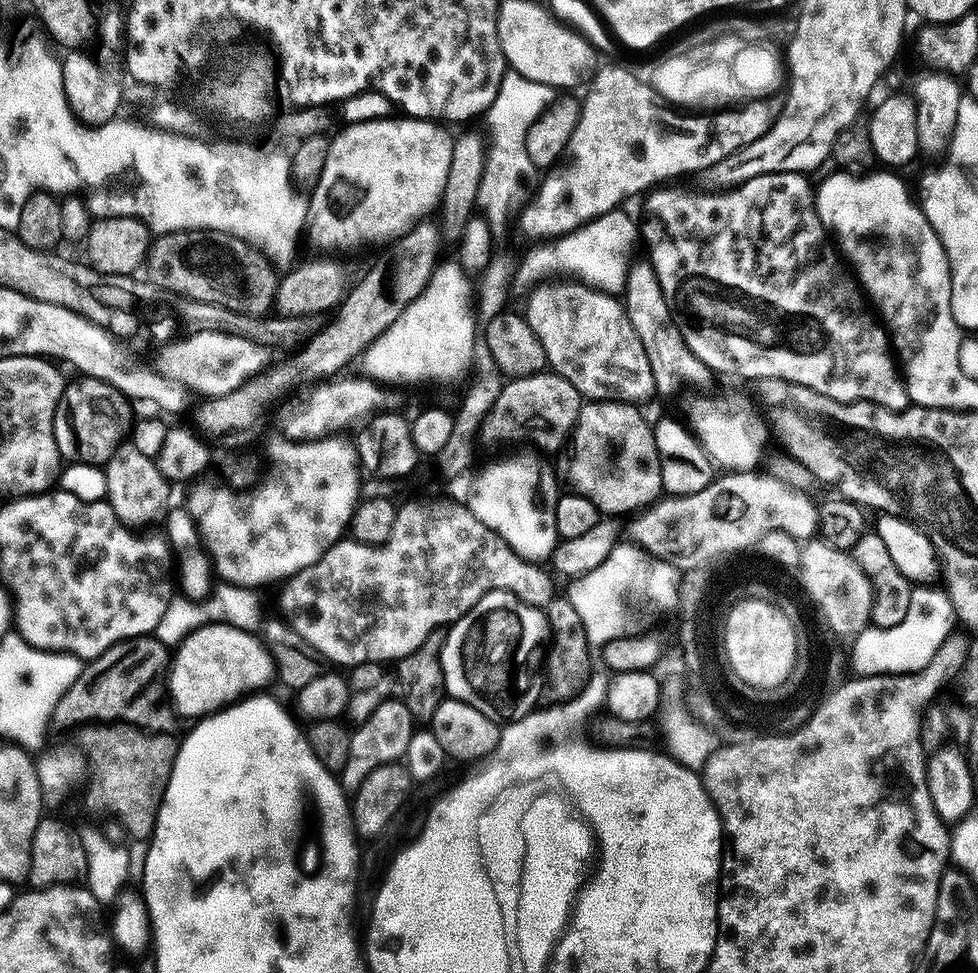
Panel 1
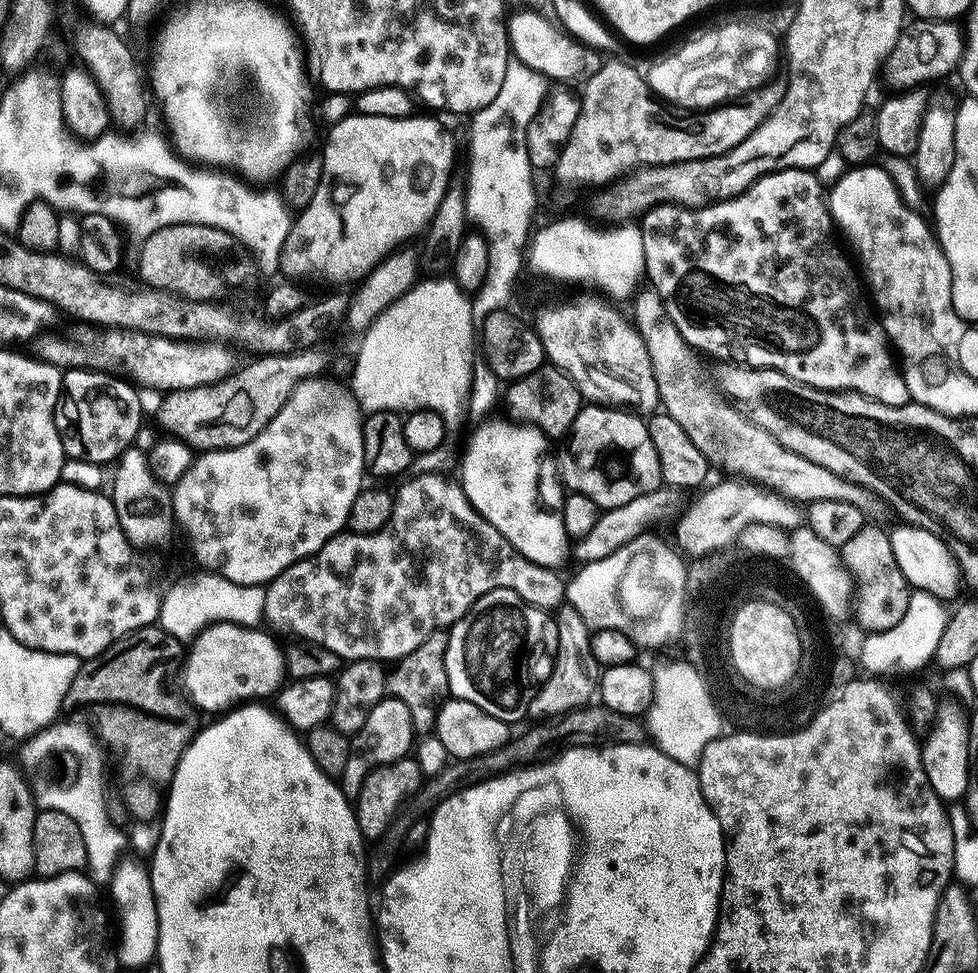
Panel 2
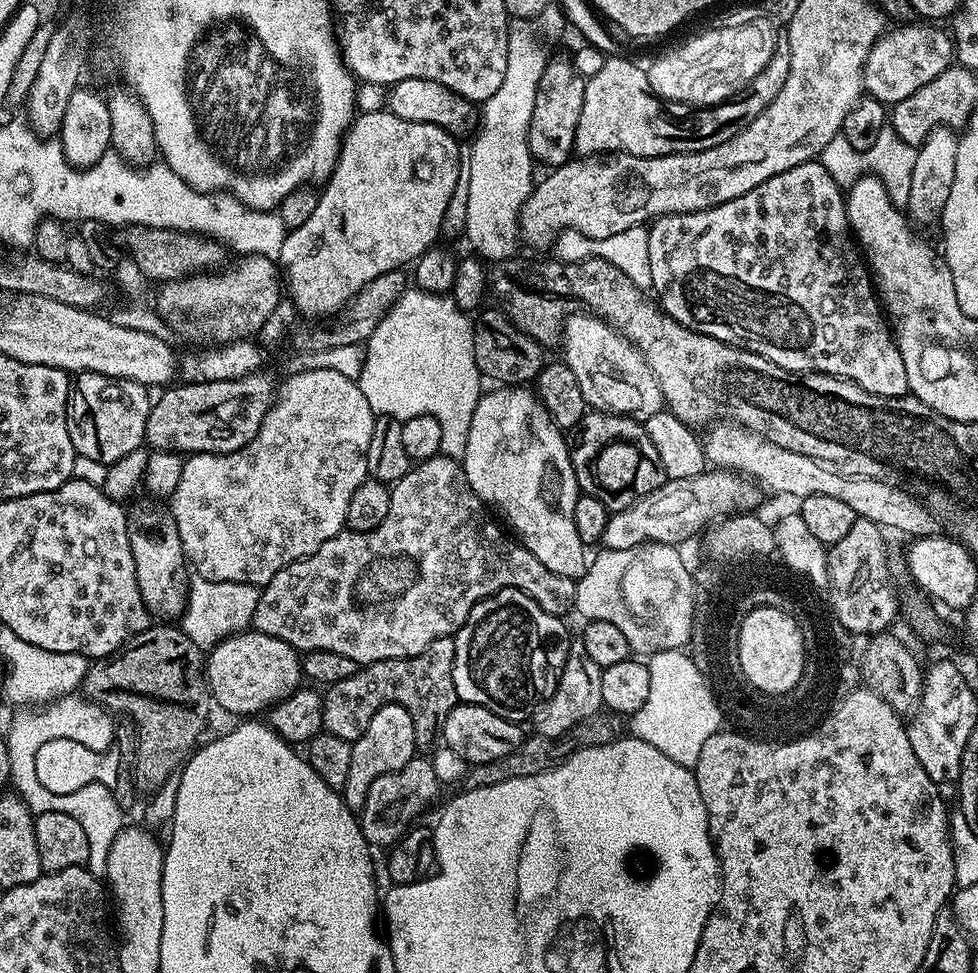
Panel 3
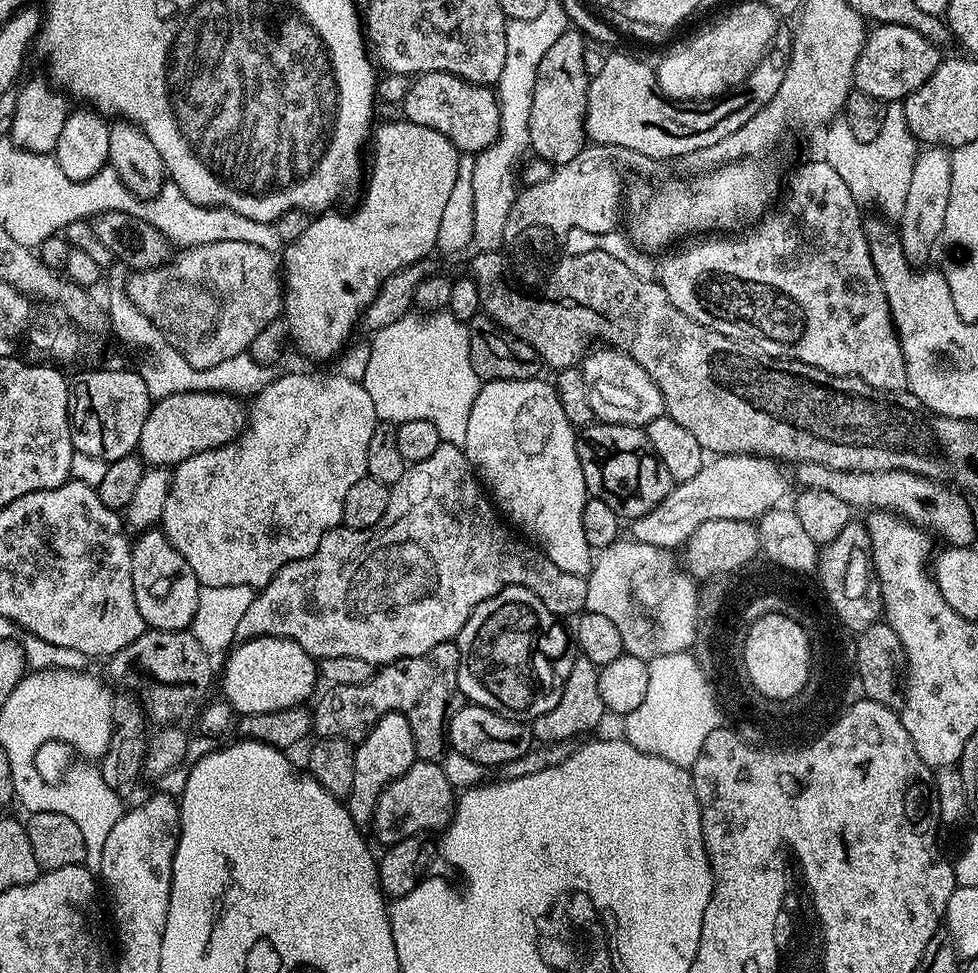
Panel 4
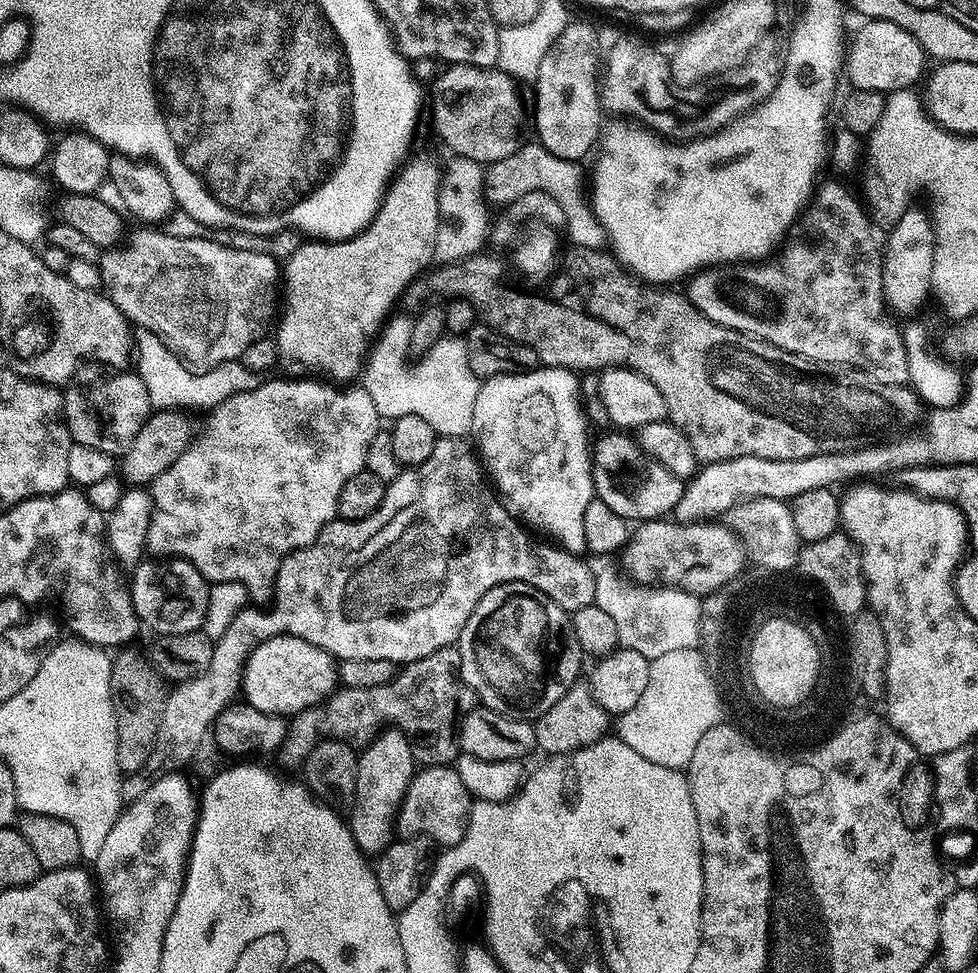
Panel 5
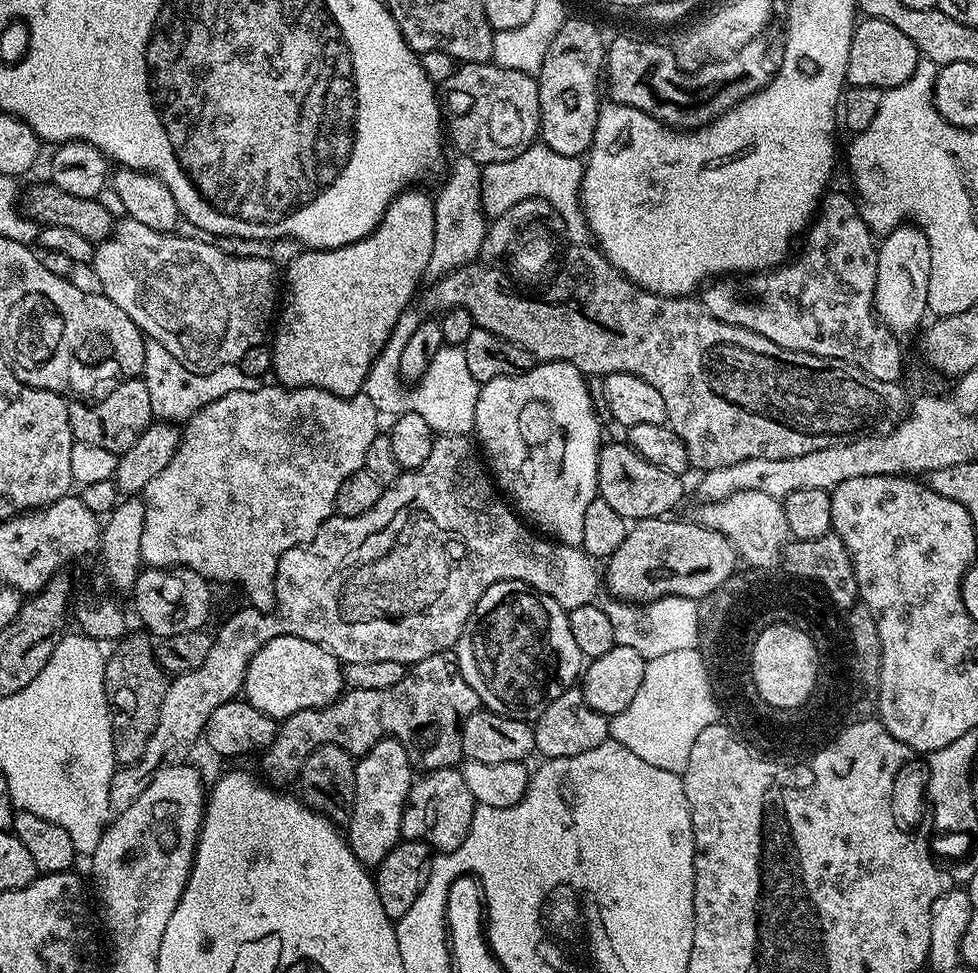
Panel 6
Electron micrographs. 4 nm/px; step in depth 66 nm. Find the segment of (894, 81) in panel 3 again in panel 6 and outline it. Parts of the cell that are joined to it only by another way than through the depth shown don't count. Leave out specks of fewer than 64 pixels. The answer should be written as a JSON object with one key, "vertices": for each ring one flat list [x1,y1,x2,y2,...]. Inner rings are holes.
{"vertices":[[864,18,852,30,852,41,848,51,847,83,883,90,902,88,907,80,912,79,920,59,922,57,914,42,910,42,910,38,906,38,906,34,898,30,898,26,890,26,890,22,885,20]]}

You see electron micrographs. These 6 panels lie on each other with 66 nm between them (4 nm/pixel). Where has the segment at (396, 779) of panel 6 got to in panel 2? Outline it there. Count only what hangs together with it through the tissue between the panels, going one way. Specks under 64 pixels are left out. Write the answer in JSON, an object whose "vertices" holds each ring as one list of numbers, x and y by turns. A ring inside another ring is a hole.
{"vertices":[[385,698,368,711,366,722,350,740,350,758,346,758,346,770,338,777,340,789,345,796,354,798,362,790,362,782,373,770,383,764,405,759,413,751,417,730,412,724,410,706,406,702]]}

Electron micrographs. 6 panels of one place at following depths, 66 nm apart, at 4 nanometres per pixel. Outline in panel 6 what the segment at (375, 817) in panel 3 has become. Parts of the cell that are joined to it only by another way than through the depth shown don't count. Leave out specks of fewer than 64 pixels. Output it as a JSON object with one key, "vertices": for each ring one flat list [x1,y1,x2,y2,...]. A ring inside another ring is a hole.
{"vertices":[[459,767,439,768,421,775,408,792,408,804,404,808,403,839,422,840,433,850,452,852,462,846,477,807,474,794,470,792,470,786,466,786,466,778]]}

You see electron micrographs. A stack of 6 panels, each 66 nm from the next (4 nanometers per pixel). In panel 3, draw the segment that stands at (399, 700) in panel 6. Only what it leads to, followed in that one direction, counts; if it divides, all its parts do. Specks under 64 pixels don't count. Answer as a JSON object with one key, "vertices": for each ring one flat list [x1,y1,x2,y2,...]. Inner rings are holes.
{"vertices":[[443,636,430,642,430,646,426,646,426,650,417,656,379,660,357,667,356,672,350,674,350,678,342,678,342,682,327,685,323,693,323,731,354,741,363,734,366,726,370,726,370,718,374,718,374,714,378,714,382,706,397,704,410,710,410,718,414,718,417,741,424,742,435,732,437,735,444,713,458,703,454,686,455,653,455,639]]}

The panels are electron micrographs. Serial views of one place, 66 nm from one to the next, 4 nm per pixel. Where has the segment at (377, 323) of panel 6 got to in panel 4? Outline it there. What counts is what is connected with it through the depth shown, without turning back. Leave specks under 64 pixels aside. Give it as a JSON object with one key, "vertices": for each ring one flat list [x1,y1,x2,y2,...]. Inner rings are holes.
{"vertices":[[403,118,379,128,380,125,370,140,372,168,370,164,360,205,349,216,329,210,312,218,307,229,282,252,282,316,288,321,288,334,294,348,312,360,328,360,338,355,383,283,404,267,432,256,438,238,438,222,458,175,461,153,438,134,438,130,412,124]]}

